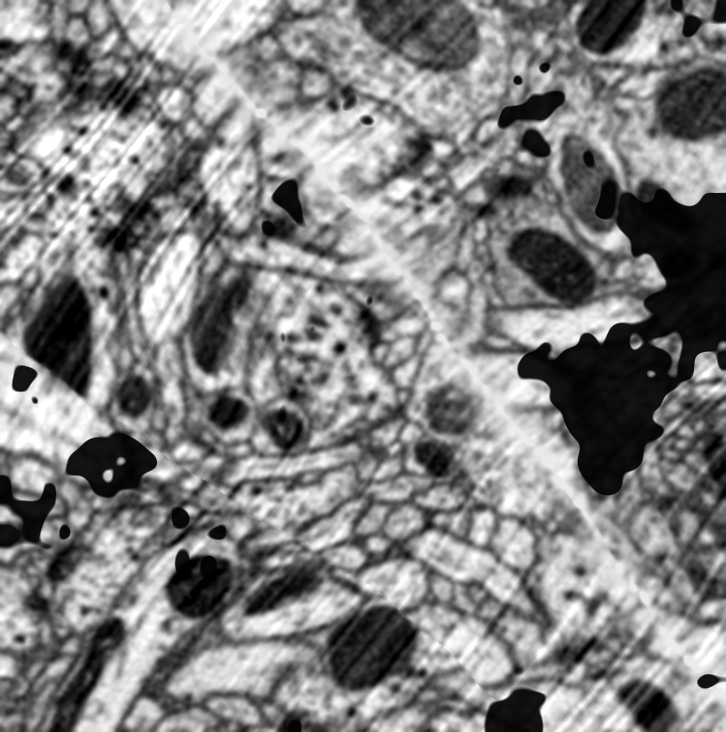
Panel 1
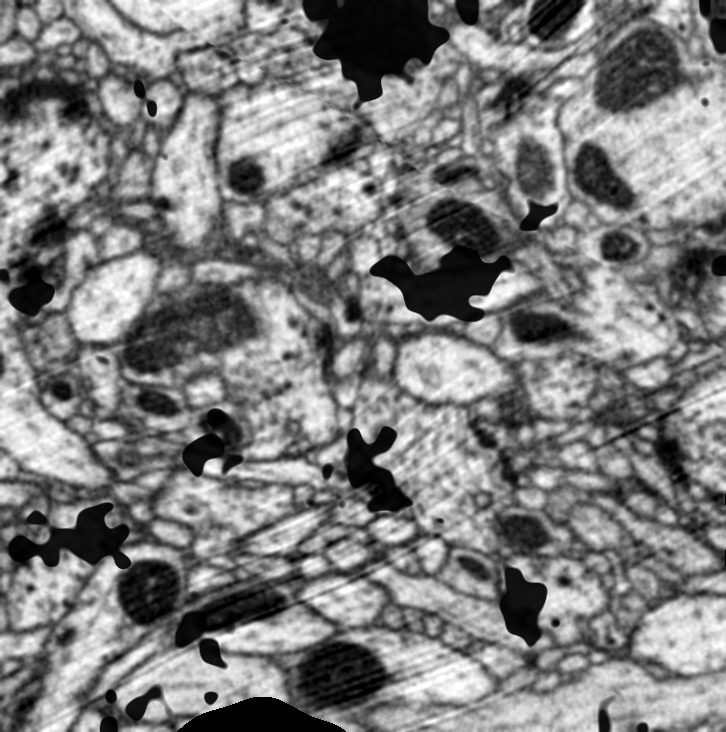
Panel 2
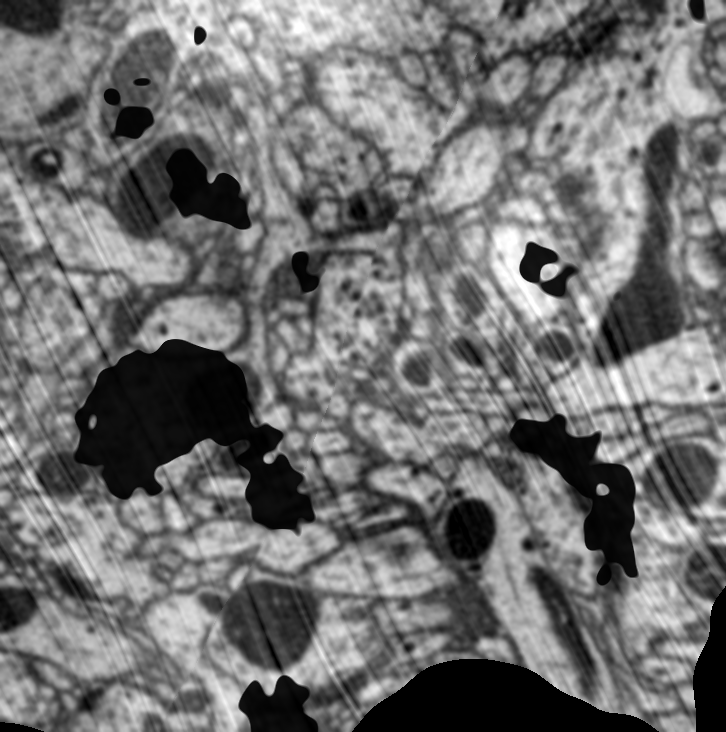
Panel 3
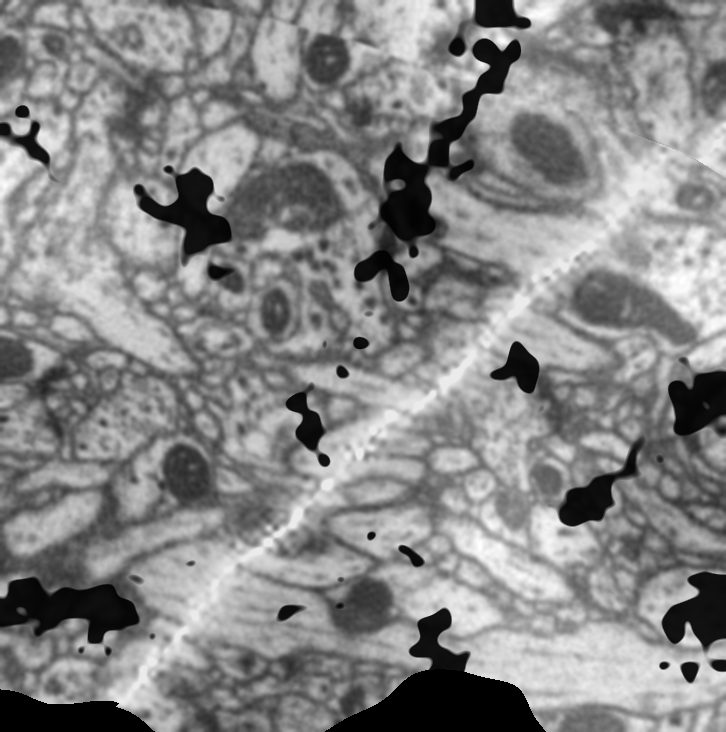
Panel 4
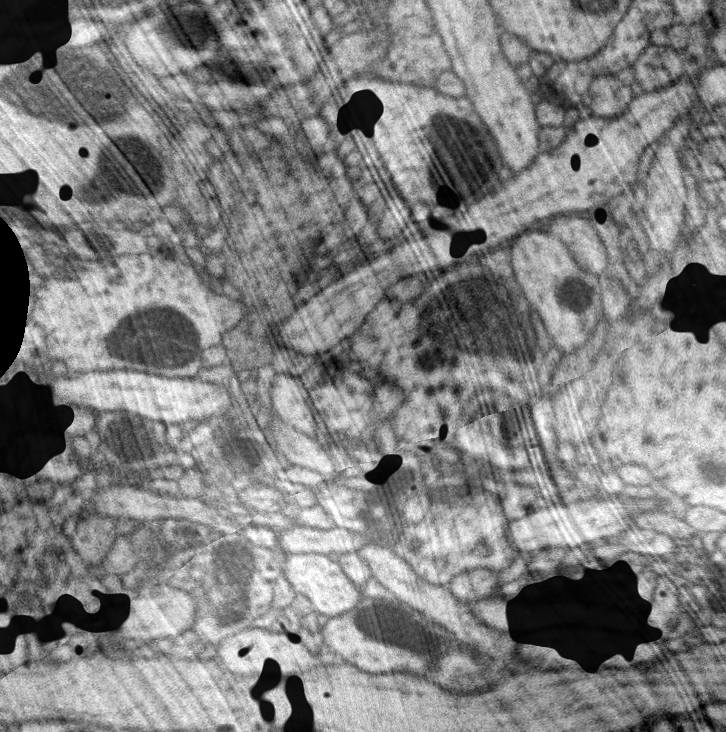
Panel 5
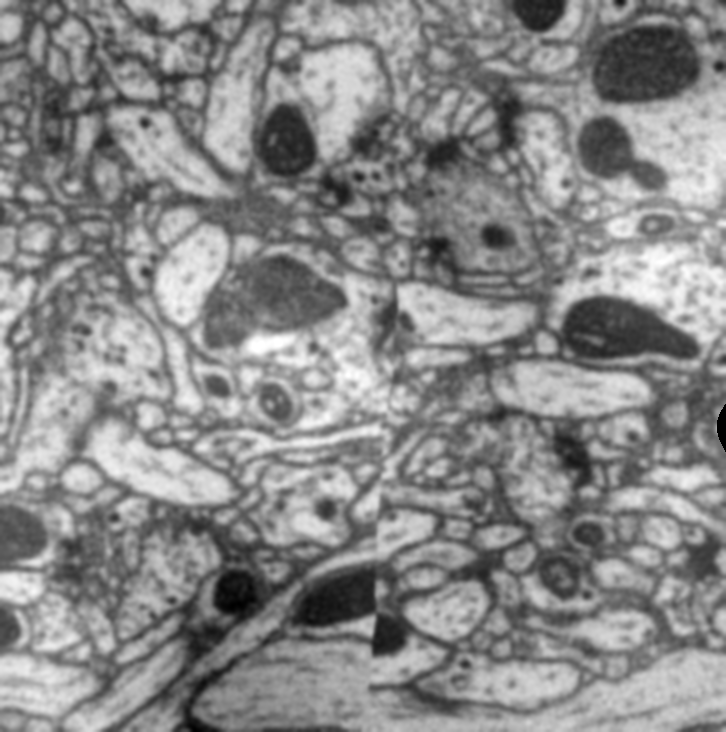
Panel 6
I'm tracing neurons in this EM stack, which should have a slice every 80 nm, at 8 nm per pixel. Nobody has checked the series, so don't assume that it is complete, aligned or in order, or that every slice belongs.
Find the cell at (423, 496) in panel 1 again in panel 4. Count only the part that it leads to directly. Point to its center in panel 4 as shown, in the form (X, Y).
(445, 461)

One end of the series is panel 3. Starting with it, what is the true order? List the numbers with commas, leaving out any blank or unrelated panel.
3, 1, 2, 4, 6, 5

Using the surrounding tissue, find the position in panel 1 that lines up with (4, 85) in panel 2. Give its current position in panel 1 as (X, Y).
(58, 96)

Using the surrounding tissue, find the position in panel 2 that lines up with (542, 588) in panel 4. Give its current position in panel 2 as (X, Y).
(542, 644)

